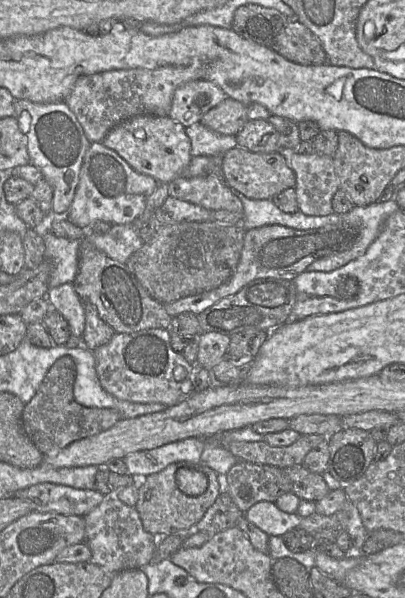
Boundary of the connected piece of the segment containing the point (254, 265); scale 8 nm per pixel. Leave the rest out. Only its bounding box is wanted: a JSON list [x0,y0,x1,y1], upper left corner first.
[164,220,359,317]

